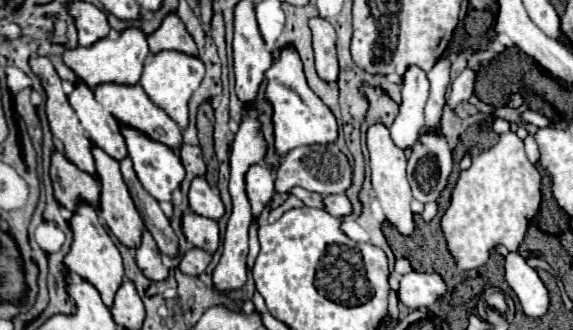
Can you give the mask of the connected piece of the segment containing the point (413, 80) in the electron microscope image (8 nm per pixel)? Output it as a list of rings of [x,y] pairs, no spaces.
[[[418,66],[408,68],[402,84],[402,104],[400,112],[390,126],[390,136],[394,144],[408,150],[416,144],[420,130],[424,128],[424,104],[428,100],[428,78]]]

